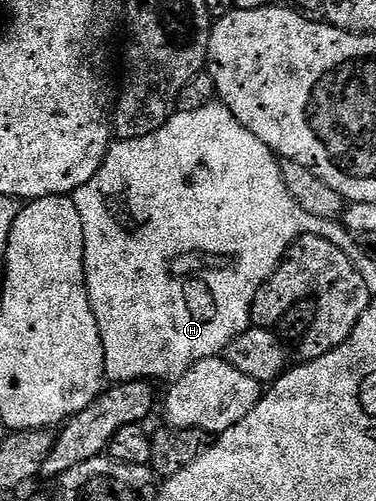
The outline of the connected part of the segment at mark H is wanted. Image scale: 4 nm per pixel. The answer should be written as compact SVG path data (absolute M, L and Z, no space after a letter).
M209 103L194 111L173 112L168 122L158 127L158 131L148 133L144 137L130 137L109 144L108 153L101 160L100 169L80 189L72 193L71 198L80 216L81 233L84 236L84 290L88 293L90 307L102 339L104 375L112 383L168 383L184 374L196 361L221 356L237 336L237 332L232 330L233 319L251 320L252 304L254 295L258 295L258 287L266 283L269 275L280 266L280 262L288 254L288 248L302 235L309 233L324 237L349 255L355 254L358 249L357 238L336 221L323 221L304 213L302 207L298 207L284 182L281 162L272 150L267 149L250 131L246 131L246 127L242 127L234 119L228 108L219 103Z

